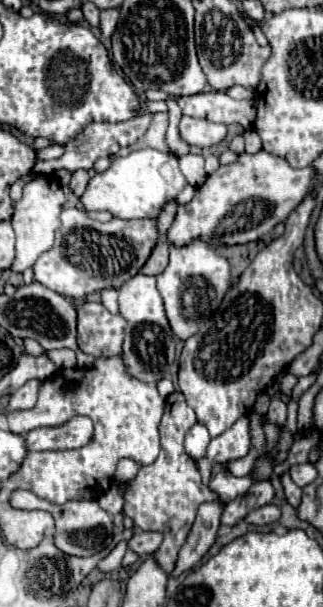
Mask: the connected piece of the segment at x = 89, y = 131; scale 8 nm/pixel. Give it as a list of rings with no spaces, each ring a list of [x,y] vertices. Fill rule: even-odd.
[[[143,113],[143,115],[137,115],[133,117],[131,121],[121,121],[121,123],[91,123],[87,125],[77,137],[73,137],[67,145],[65,145],[65,153],[59,157],[59,159],[53,159],[53,161],[37,161],[33,171],[35,175],[49,175],[53,171],[59,171],[59,169],[67,169],[67,171],[77,171],[77,169],[91,169],[93,163],[99,159],[99,157],[109,157],[109,155],[115,155],[121,147],[127,147],[131,143],[135,143],[137,139],[143,137],[143,133],[149,129],[149,123],[151,123],[151,113]]]

